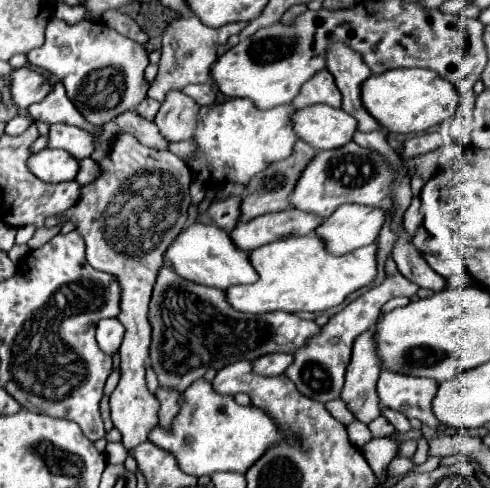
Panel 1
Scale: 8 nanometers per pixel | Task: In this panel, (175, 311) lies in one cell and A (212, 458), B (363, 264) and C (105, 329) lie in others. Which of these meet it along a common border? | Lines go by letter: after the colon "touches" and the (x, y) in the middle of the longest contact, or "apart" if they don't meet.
A: touches (192, 383)
B: touches (254, 313)
C: apart

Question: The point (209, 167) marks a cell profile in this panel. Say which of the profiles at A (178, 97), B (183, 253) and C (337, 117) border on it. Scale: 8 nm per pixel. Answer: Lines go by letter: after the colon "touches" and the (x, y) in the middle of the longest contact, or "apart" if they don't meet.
A: touches (197, 125)
B: apart
C: touches (292, 125)

